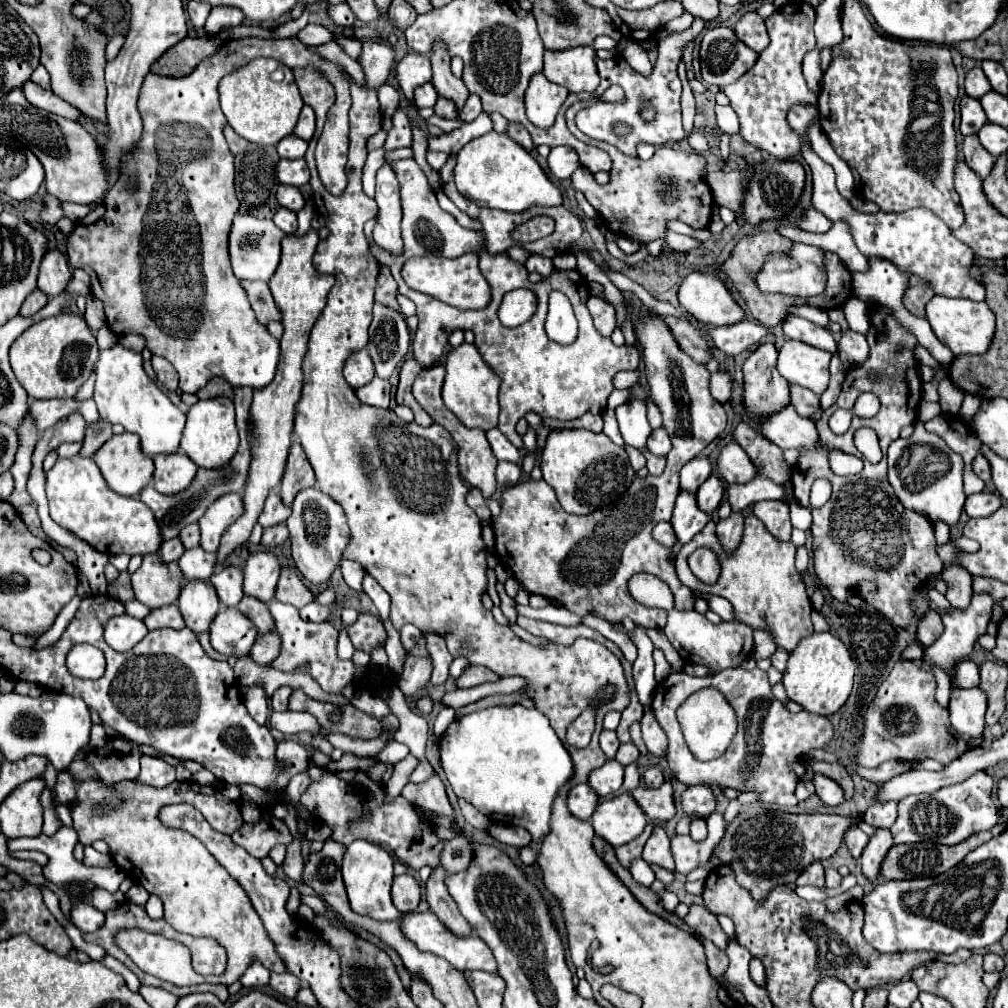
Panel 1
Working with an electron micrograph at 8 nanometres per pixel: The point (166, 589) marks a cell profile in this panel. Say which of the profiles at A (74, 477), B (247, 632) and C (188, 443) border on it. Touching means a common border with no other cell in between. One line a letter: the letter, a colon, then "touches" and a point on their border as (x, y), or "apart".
A: touches (150, 552)
B: apart
C: apart

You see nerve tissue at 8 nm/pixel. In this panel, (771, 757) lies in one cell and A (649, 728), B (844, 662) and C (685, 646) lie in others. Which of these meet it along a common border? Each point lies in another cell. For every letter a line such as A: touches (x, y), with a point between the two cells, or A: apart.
A: touches (662, 730)
B: touches (816, 714)
C: touches (727, 668)

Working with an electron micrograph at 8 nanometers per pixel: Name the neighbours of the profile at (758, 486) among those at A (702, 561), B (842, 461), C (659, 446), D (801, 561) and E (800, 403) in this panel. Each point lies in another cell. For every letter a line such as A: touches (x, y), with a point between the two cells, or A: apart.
A: apart
B: apart
C: apart
D: apart
E: apart

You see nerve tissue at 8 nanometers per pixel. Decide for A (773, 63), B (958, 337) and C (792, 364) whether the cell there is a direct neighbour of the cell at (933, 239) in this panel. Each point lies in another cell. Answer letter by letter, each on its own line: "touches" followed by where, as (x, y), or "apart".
A: touches (792, 127)
B: touches (957, 297)
C: apart

